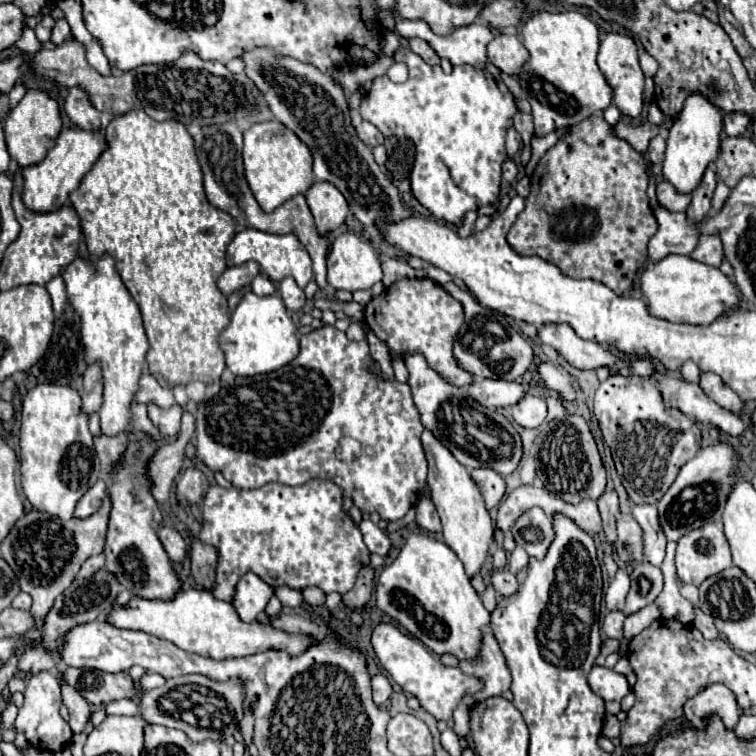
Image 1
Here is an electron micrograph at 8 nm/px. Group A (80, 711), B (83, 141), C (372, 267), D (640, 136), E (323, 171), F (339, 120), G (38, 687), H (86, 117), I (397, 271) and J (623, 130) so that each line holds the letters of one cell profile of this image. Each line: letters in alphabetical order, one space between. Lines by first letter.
A
B
C
D J
E F
G
H
I

